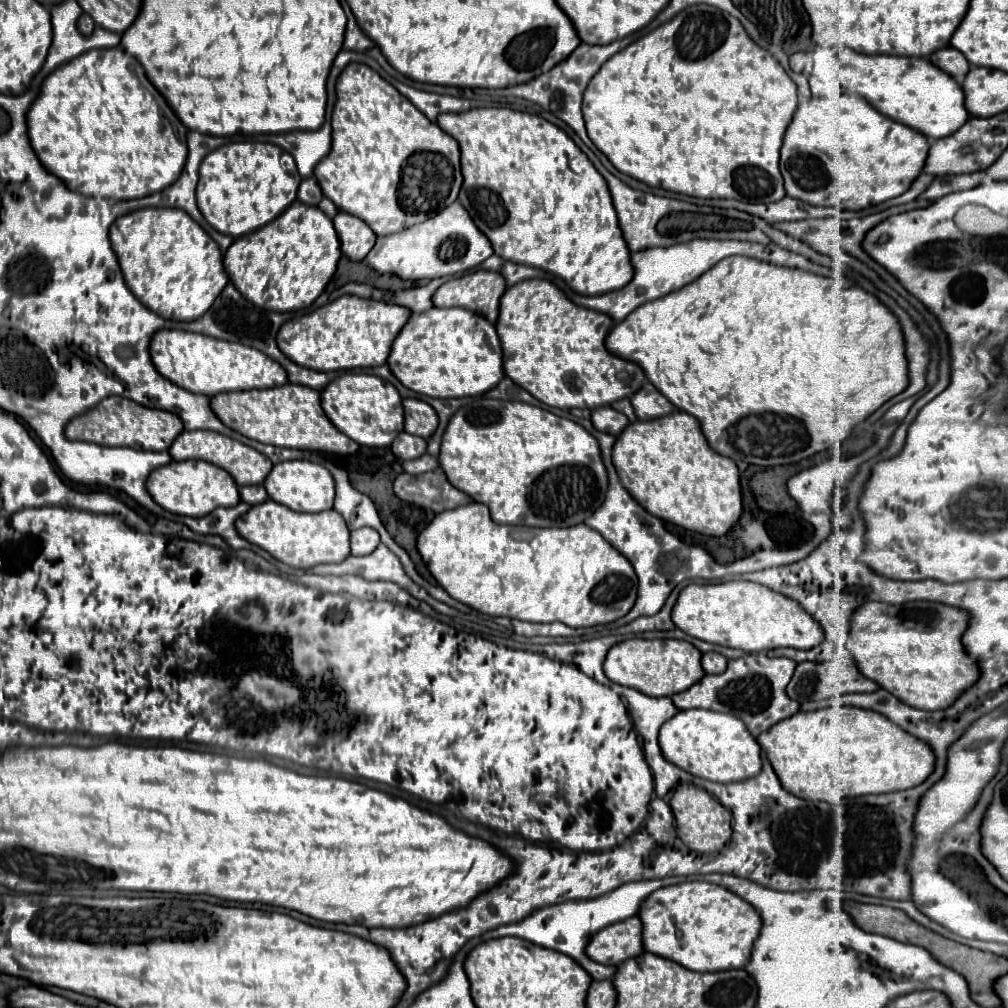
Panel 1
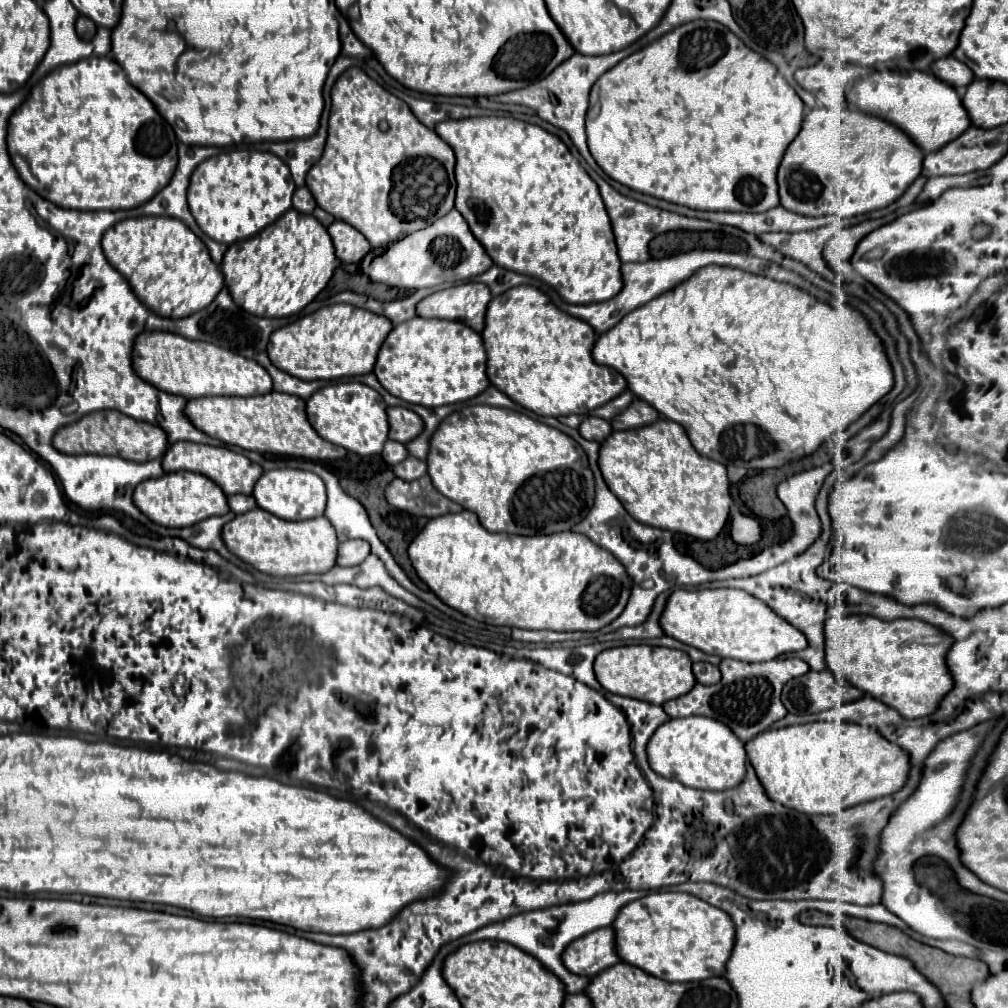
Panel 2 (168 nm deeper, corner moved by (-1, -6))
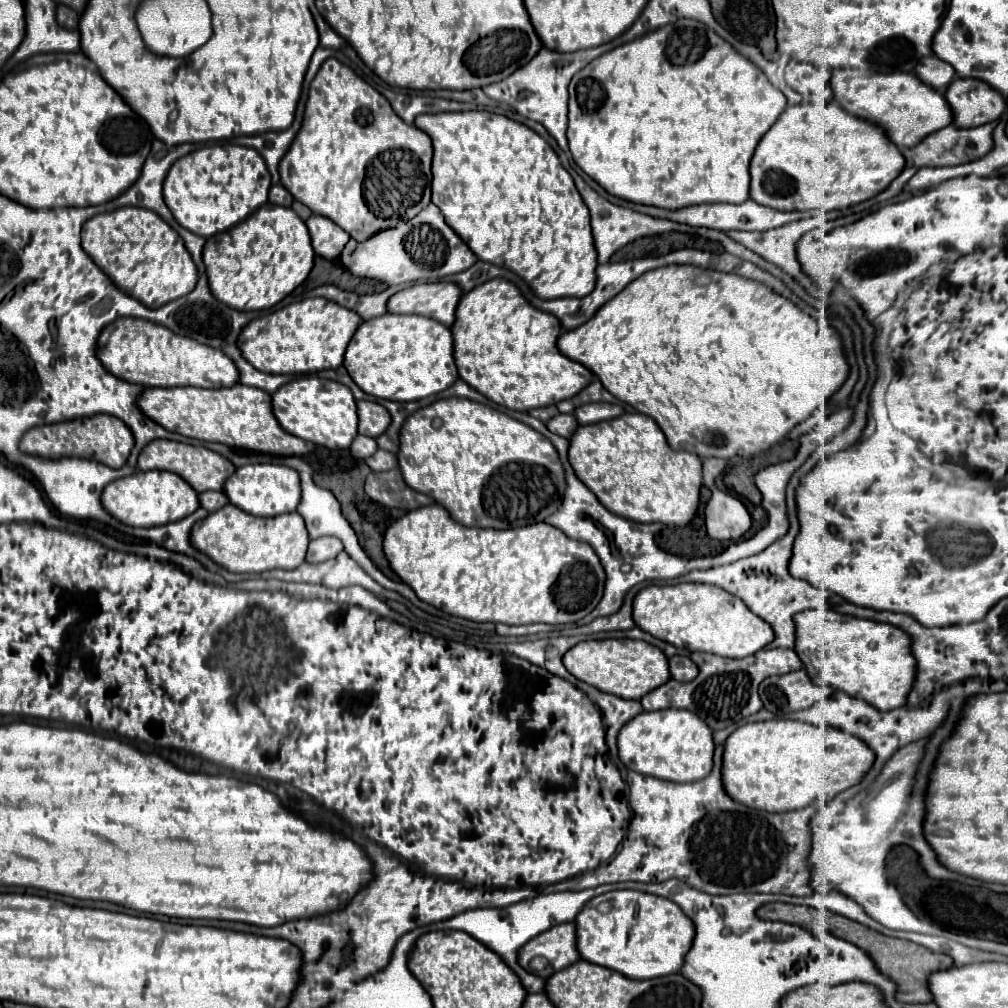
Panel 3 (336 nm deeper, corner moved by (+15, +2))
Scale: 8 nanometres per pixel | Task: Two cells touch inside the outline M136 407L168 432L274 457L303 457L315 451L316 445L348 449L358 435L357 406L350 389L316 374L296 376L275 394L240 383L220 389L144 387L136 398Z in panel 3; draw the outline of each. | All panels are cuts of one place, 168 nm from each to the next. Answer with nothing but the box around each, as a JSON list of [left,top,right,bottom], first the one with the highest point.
[[272,375,358,450],[136,383,315,457]]

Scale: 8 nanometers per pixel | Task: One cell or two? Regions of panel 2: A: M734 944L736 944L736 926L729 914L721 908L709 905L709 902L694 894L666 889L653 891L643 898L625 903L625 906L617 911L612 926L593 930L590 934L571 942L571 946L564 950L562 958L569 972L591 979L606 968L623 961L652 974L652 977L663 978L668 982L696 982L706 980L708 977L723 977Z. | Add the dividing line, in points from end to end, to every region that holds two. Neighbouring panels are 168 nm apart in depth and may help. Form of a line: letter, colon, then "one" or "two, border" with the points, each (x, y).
A: two, border (612, 926), (613, 947), (621, 960)

